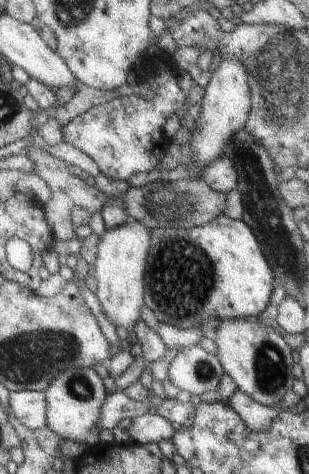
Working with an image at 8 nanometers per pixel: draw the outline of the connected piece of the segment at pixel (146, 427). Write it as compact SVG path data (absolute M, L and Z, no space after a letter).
M145 413L135 417L127 429L131 444L155 443L170 439L173 436L173 427L171 423L159 415Z

